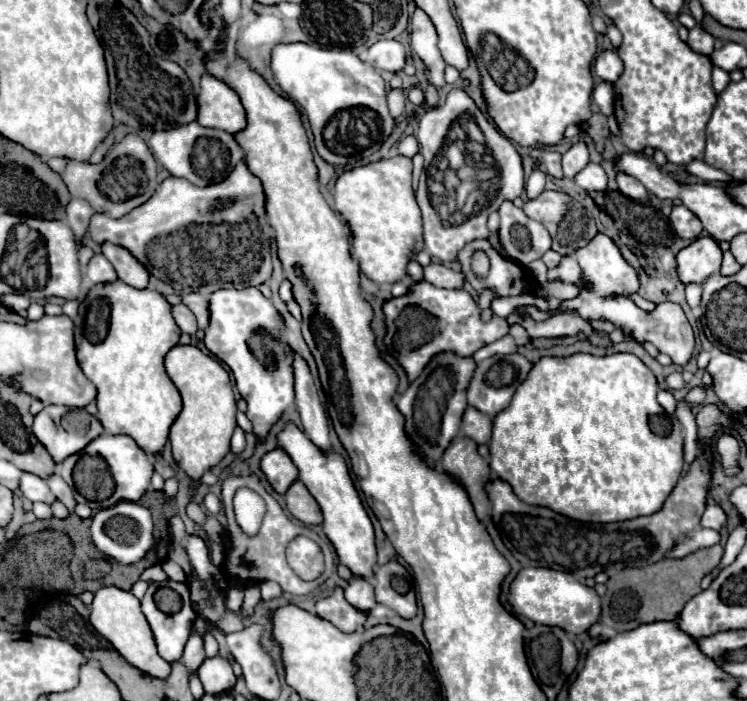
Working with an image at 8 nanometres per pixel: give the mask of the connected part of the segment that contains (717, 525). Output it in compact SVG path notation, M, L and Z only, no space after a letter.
M708 503L706 511L702 515L700 525L702 527L710 527L710 529L722 529L724 527L724 521L726 521L724 509L720 509L720 505L716 505L716 503Z

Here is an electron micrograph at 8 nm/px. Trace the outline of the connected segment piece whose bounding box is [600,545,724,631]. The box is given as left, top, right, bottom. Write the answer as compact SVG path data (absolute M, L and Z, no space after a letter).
M712 545L708 549L698 549L696 553L682 559L670 559L670 557L662 559L654 567L622 569L620 573L612 575L606 583L608 591L602 597L600 623L616 631L630 631L642 623L674 619L688 603L688 599L692 599L702 591L700 587L702 577L720 565L722 555L724 555L724 547Z

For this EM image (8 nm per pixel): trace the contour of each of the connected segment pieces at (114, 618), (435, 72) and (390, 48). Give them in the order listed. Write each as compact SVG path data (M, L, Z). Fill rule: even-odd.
M104 587L100 591L96 591L94 595L94 603L90 609L90 621L94 625L94 629L108 639L114 649L134 667L138 667L140 671L158 677L158 679L166 679L172 673L172 663L164 661L160 657L160 653L156 651L156 641L152 641L152 629L140 609L140 601L130 593L130 591L122 591L116 587Z
M416 9L412 17L412 33L410 33L410 47L412 51L424 61L428 73L430 73L430 83L436 87L444 85L444 59L438 49L438 35L436 29L430 21L430 17L422 11Z
M382 39L368 49L366 63L378 71L398 73L404 69L404 47L394 39Z

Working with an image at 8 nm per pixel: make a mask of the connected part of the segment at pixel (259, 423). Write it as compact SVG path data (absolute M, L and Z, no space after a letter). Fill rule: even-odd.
M246 287L246 289L220 289L216 293L212 293L210 297L210 325L206 329L206 335L204 335L204 345L210 353L214 353L220 361L224 361L232 373L234 373L234 379L236 379L236 387L238 387L238 393L246 399L248 403L248 411L246 411L246 417L252 421L254 425L254 435L258 441L266 441L270 429L278 423L278 419L284 415L284 411L288 407L294 405L294 373L292 373L292 357L294 357L294 351L292 347L282 339L282 331L284 331L284 319L282 315L276 311L276 307L272 305L270 299L266 299L256 287ZM274 339L276 339L276 355L278 355L278 361L276 361L276 369L274 369L274 353L272 353L272 345L274 345Z

